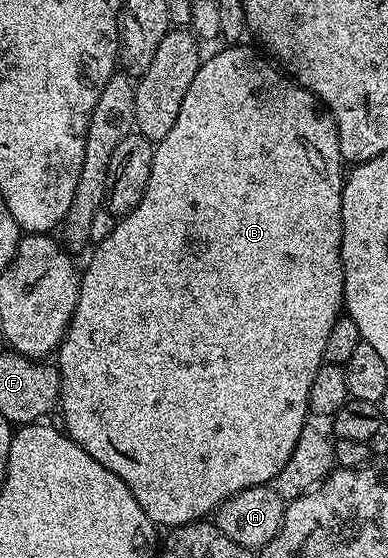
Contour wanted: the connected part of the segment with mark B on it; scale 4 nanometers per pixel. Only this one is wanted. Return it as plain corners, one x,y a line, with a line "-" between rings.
234,45
234,46
231,46
231,47
224,47
224,49
222,49
222,51
214,51
214,52
212,52
212,54
210,54
210,55
209,55
209,56
208,56
208,58
206,58
206,59
205,59
205,60
204,60
204,62
202,62
202,64
201,64
201,67
200,67
200,68
199,68
199,70
198,70
198,71
197,71
197,72
196,72
196,73
195,73
195,81
191,81
191,89
187,89
187,97
183,97
183,105
179,105
179,117
175,117
175,125
171,125
171,133
167,133
167,137
163,137
163,138
162,138
162,139
161,139
161,142
160,142
160,143
158,143
158,144
156,144
156,146
154,146
154,149
153,149
153,164
152,164
152,165
151,165
151,177
150,177
150,178
149,178
149,180
148,180
148,181
147,181
147,189
146,189
146,190
145,190
145,192
144,192
144,193
143,193
143,201
139,201
139,205
135,205
135,209
131,209
131,213
127,213
127,214
126,214
126,215
123,215
123,216
120,216
120,218
118,218
118,219
117,219
117,220
116,220
116,222
114,222
114,225
113,225
113,228
112,228
112,229
111,229
111,234
110,234
110,235
108,235
108,236
107,236
107,238
106,238
106,239
105,239
105,240
104,240
104,241
103,241
103,242
101,242
101,243
99,243
99,244
96,244
96,246
94,246
94,247
93,247
93,248
92,248
92,250
93,250
93,256
91,256
91,257
90,257
90,259
89,259
89,264
87,264
87,265
86,265
86,267
83,267
83,270
82,270
82,271
81,271
81,272
80,272
80,275
79,275
79,286
78,286
78,289
77,289
77,304
76,304
76,305
75,305
75,313
74,313
74,314
73,314
73,320
71,320
71,321
70,321
70,322
69,322
69,329
68,329
68,331
66,331
66,332
65,332
65,338
64,338
64,339
62,339
62,340
61,340
61,346
60,346
60,347
58,347
58,348
57,348
57,350
56,350
56,352
55,352
55,366
56,366
56,368
57,368
57,370
58,370
58,371
59,371
59,372
60,372
60,374
61,374
61,393
60,393
60,400
59,400
59,412
60,412
60,411
61,411
61,415
62,415
62,417
63,417
63,418
65,418
65,423
64,423
64,422
63,422
63,427
64,427
64,430
65,430
65,431
66,431
66,432
67,432
67,434
68,434
68,436
69,436
69,438
70,438
70,439
74,439
74,440
75,440
75,442
76,442
76,443
77,443
77,444
79,444
79,446
81,446
81,447
82,447
82,449
84,449
84,451
86,451
86,452
87,452
87,453
91,453
91,457
95,457
95,461
99,461
99,465
103,465
103,466
104,466
104,467
106,467
106,468
107,468
107,469
111,469
111,473
115,473
115,477
119,477
119,478
120,478
120,479
121,479
121,480
122,480
122,481
123,481
123,485
127,485
127,489
131,489
131,493
132,493
132,494
133,494
133,496
134,496
134,497
135,497
135,501
139,501
139,505
140,505
140,506
141,506
141,508
142,508
142,509
143,509
143,513
147,513
147,517
148,517
148,518
149,518
149,519
150,519
150,521
152,521
152,523
153,523
153,524
155,524
155,525
156,525
156,526
157,526
157,527
158,527
158,528
161,528
161,529
172,529
172,528
174,528
174,527
179,527
179,526
185,526
185,525
187,525
187,524
188,524
188,523
191,523
191,522
195,522
195,521
197,521
197,520
204,520
204,519
205,519
205,518
206,518
206,517
209,517
209,516
212,516
212,515
213,515
213,514
214,514
214,512
216,512
216,509
217,509
217,506
218,506
218,505
219,505
219,504
220,504
220,503
222,503
222,502
223,502
223,501
227,501
227,500
228,500
228,499
230,499
230,497
232,497
232,496
233,496
233,495
234,495
234,494
235,494
235,493
239,493
239,492
240,492
240,491
242,491
242,490
243,490
243,489
251,489
251,488
252,488
252,487
263,487
263,486
266,486
266,485
269,485
269,484
272,484
272,481
273,481
273,478
274,478
274,477
275,477
275,476
276,476
276,475
277,475
277,474
278,474
278,473
279,473
279,469
283,469
283,465
287,465
287,461
288,461
288,460
289,460
289,458
290,458
290,457
291,457
291,453
292,453
292,452
293,452
293,450
294,450
294,449
295,449
295,445
296,445
296,444
297,444
297,442
298,442
298,441
299,441
299,433
303,433
303,429
304,429
304,428
305,428
305,427
306,427
306,425
307,425
307,420
308,420
308,419
305,419
305,418
307,418
307,417
308,417
308,418
310,418
310,415
311,415
311,412
310,412
310,410
309,410
309,394
310,394
310,393
311,393
311,381
315,381
315,373
319,373
319,369
320,369
320,368
321,368
321,364
322,364
322,363
324,363
324,362
325,362
325,350
326,350
326,349
327,349
327,337
328,337
328,336
329,336
329,335
330,335
330,334
331,334
331,325
335,325
335,321
336,321
336,320
337,320
337,319
339,319
339,318
342,318
342,315
343,315
343,304
344,304
344,301
345,301
345,270
343,270
343,269
342,269
342,268
341,268
341,191
340,191
340,190
339,190
339,188
337,188
337,175
338,175
338,174
339,174
339,173
340,173
340,172
341,172
341,171
342,171
342,170
343,170
343,160
342,160
342,157
341,157
341,142
340,142
340,141
339,141
339,137
338,137
338,136
337,136
337,122
336,122
336,121
334,121
334,120
333,120
333,117
327,117
327,113
323,113
323,109
322,109
322,111
319,111
319,109
317,109
317,107
318,107
318,106
319,106
319,105
315,105
315,103
313,103
313,101
311,101
311,99
309,99
309,97
307,97
307,93
301,93
301,87
300,87
300,89
295,89
295,81
294,81
294,80
293,80
293,79
292,79
292,78
290,78
290,76
289,76
289,75
288,75
288,74
285,74
285,73
282,73
282,72
281,72
281,71
280,71
280,70
278,70
278,68
277,68
277,67
276,67
276,66
274,66
274,64
273,64
273,63
272,63
272,62
270,62
270,60
269,60
269,59
268,59
268,58
266,58
266,56
265,56
265,55
264,55
264,54
261,54
261,55
262,55
262,56
261,56
261,55
256,55
256,53
255,53
255,52
253,52
253,51
252,51
252,49
251,49
251,48
249,48
249,47
241,47
241,46
242,46
242,45

